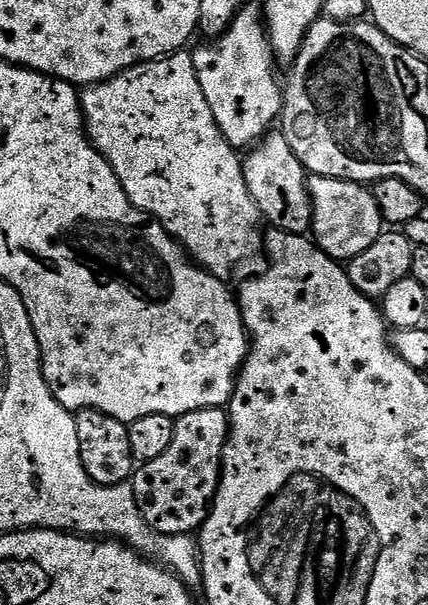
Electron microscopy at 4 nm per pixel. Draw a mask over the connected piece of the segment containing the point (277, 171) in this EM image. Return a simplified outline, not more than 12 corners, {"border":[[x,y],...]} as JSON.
{"border":[[283,132],[247,150],[246,187],[272,229],[312,228],[309,174]]}

